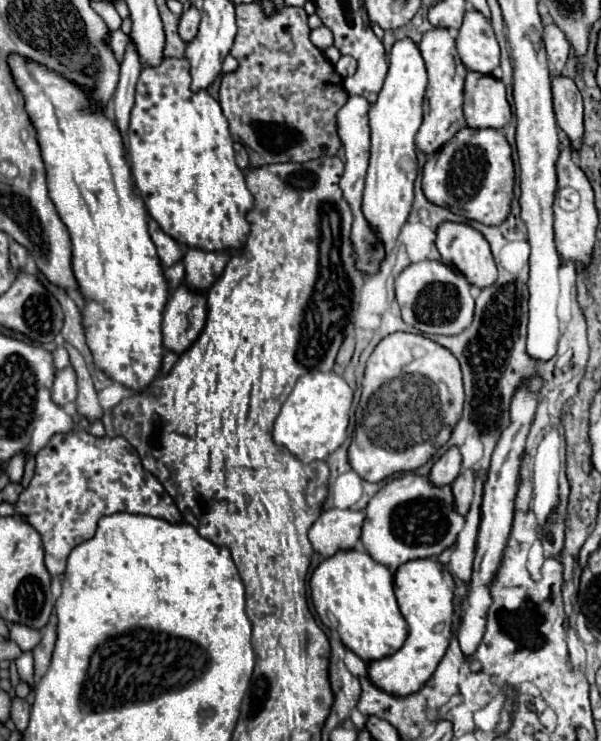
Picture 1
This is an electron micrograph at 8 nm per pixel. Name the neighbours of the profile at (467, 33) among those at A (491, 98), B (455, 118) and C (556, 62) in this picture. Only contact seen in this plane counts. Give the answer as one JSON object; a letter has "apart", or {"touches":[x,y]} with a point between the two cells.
{"A":{"touches":[481,73]},"B":{"touches":[459,56]},"C":"apart"}

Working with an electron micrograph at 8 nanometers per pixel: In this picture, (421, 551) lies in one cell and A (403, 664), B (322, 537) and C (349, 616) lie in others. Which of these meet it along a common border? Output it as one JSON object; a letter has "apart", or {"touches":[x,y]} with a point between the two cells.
{"A":{"touches":[414,559]},"B":{"touches":[361,527]},"C":{"touches":[375,560]}}

